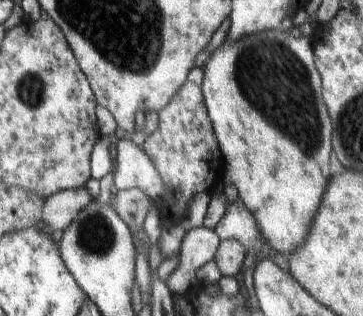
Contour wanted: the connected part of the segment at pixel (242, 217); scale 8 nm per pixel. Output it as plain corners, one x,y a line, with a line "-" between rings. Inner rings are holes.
241,200
237,203
228,203
226,210
223,219
213,229
216,236
221,240
237,238
247,252
249,249
259,251
262,246
260,231

